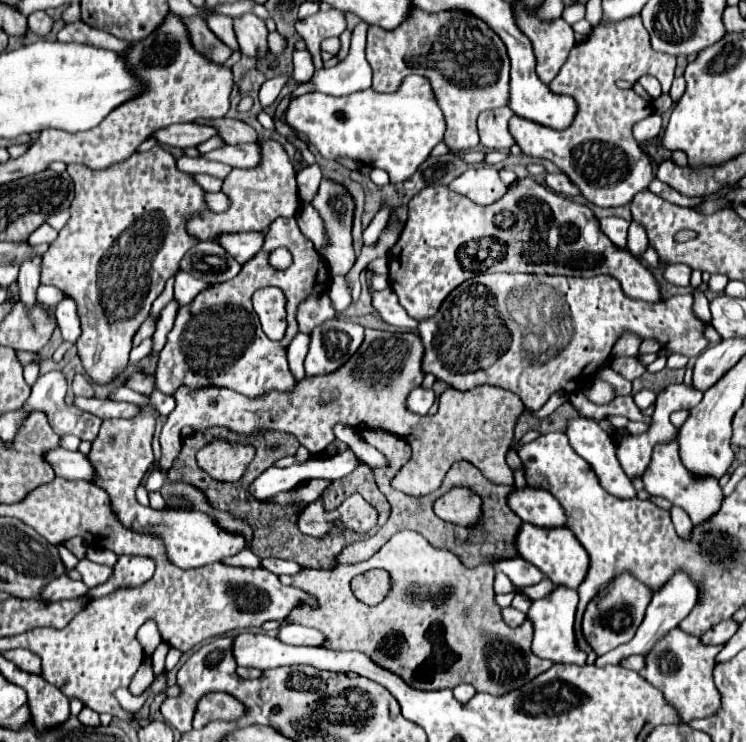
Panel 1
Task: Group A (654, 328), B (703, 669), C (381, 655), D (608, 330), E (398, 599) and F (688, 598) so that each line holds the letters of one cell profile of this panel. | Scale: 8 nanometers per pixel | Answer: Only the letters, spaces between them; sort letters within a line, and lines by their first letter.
A D
B
C E
F

